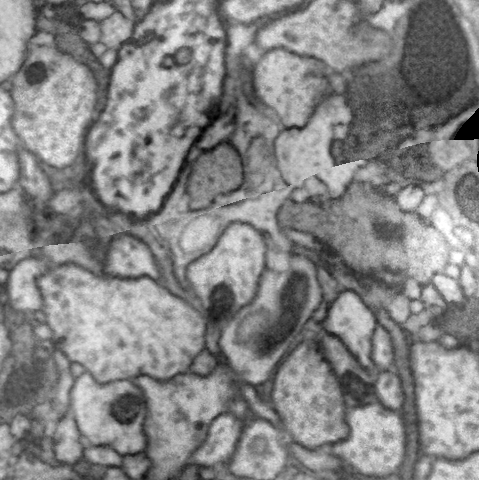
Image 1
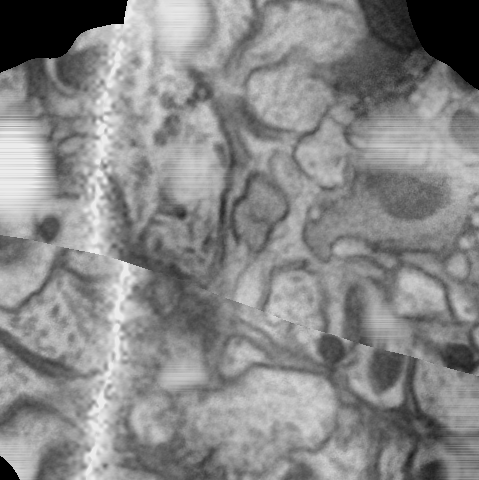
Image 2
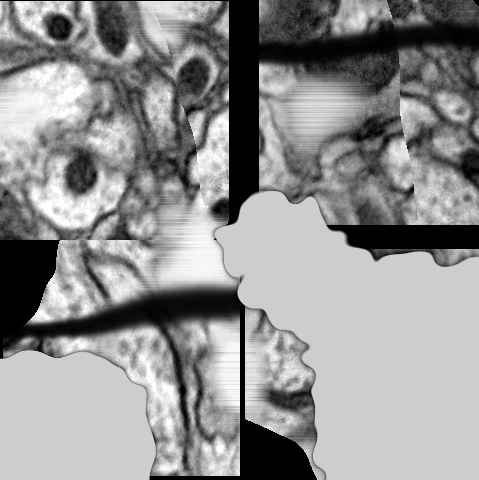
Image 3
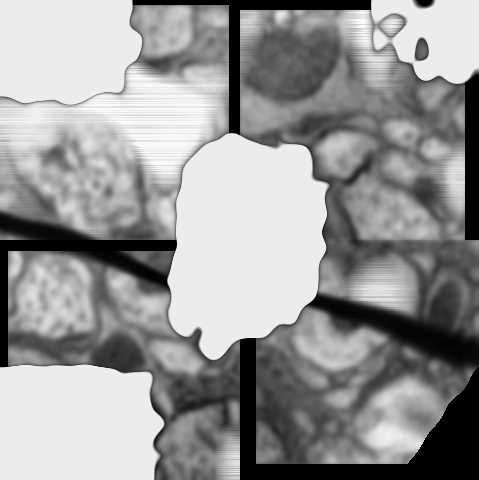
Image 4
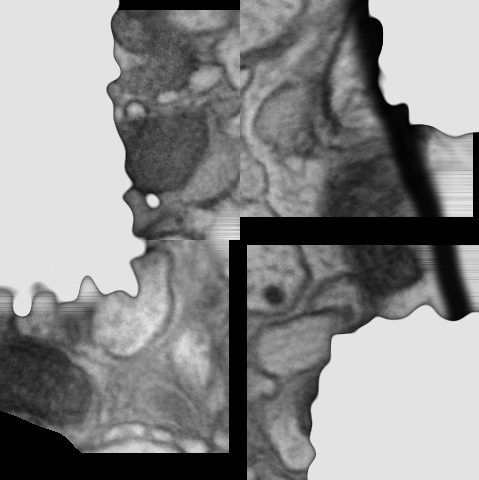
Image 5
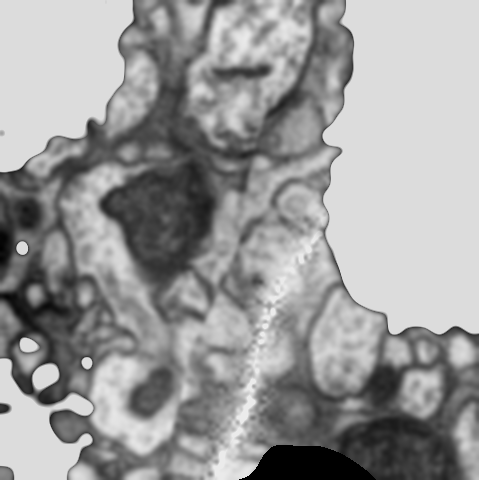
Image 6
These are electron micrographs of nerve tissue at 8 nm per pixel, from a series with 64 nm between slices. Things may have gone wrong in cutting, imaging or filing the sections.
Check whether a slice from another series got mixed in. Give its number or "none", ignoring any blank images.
none

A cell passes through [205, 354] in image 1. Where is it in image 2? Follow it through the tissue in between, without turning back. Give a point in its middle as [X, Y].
[349, 418]

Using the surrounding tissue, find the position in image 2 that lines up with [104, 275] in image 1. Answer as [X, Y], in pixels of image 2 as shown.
[214, 383]

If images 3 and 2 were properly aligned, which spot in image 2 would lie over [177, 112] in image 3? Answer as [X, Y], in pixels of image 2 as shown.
[409, 466]

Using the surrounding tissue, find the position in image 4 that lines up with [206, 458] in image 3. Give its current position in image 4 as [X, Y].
[165, 210]

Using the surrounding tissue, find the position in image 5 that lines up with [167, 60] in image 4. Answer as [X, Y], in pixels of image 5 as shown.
[258, 53]

